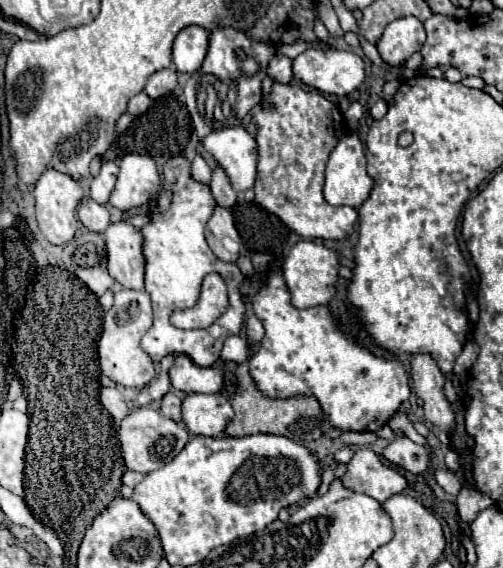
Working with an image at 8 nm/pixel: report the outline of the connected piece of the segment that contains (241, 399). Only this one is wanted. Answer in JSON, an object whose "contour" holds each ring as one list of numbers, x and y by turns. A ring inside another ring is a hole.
{"contour":[[247,364,237,366,235,370,237,376,237,392,231,400,231,406,235,410,235,418,227,424,225,436,241,438,249,434,275,434,275,436,285,436,295,442,311,442,315,438,321,438,329,428,325,414,321,412,319,404,315,398,299,396,299,398,289,398,289,400,269,400,265,398,253,384]]}

